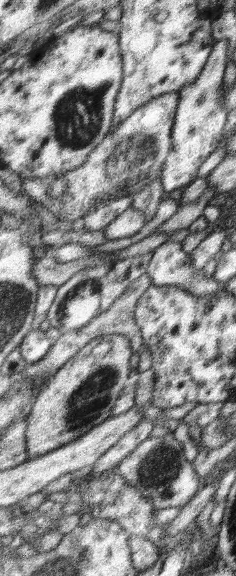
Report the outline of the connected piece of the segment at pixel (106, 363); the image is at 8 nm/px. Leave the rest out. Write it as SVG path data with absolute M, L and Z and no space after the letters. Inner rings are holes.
M125 334L104 335L93 340L57 372L36 398L36 404L28 416L30 459L49 455L53 450L67 446L113 417L113 408L123 396L131 376L133 354L135 350L131 338ZM105 341L113 342L111 351L95 356L95 348Z

